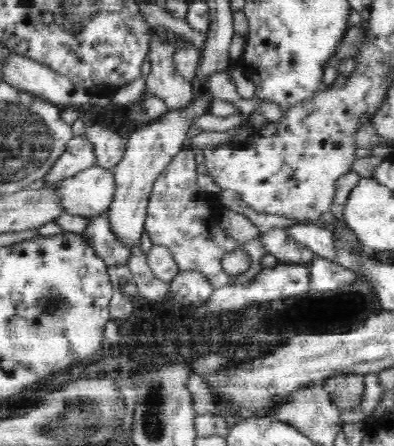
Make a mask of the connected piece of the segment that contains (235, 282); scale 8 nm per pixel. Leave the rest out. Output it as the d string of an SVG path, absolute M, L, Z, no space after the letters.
M196 148L183 149L173 157L152 186L144 230L147 231L153 247L165 247L171 253L179 272L196 272L207 281L212 291L222 290L223 287L250 287L267 270L261 264L261 260L269 254L261 239L263 232L257 229L256 236L243 244L252 261L248 271L235 276L225 273L221 267L221 258L227 252L235 250L239 240L223 225L223 218L228 210L221 202L221 194L209 194L201 190L197 171L200 164L201 156Z

